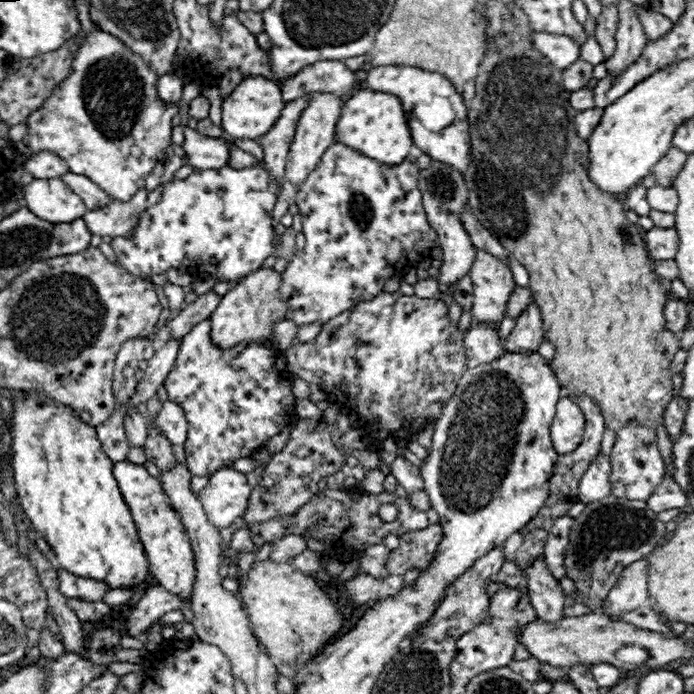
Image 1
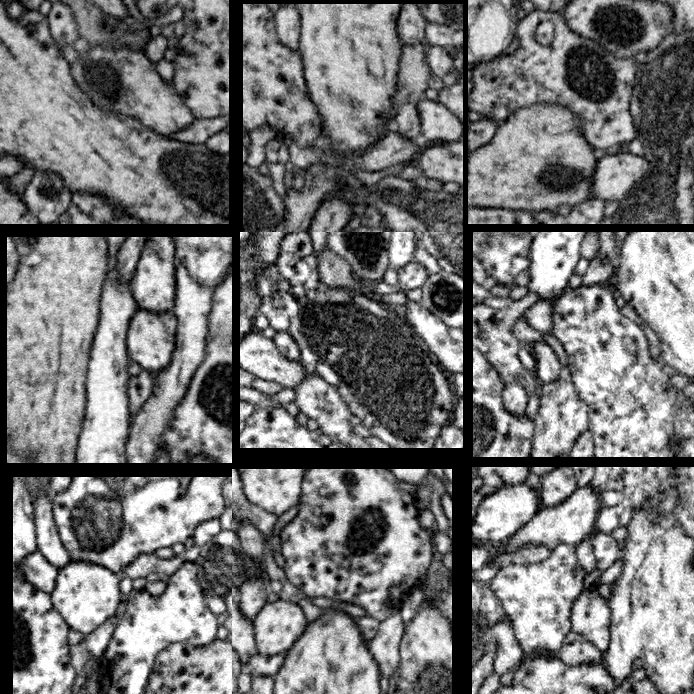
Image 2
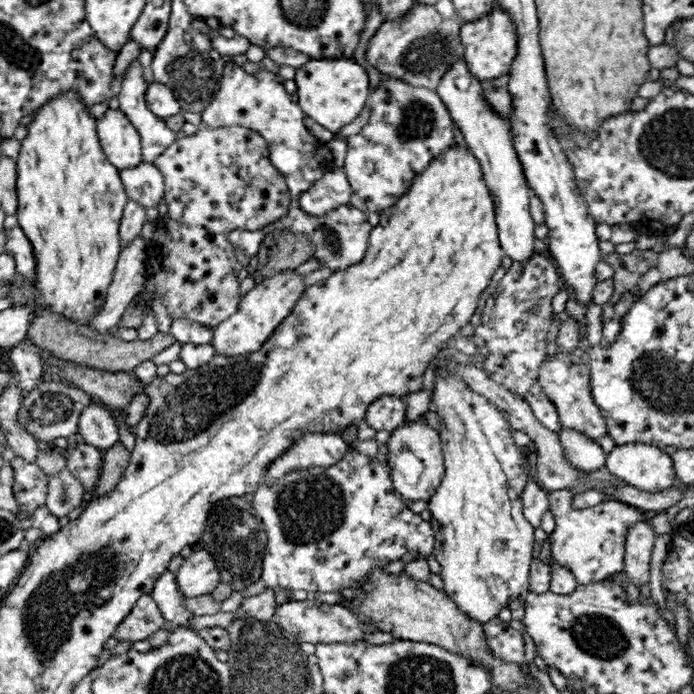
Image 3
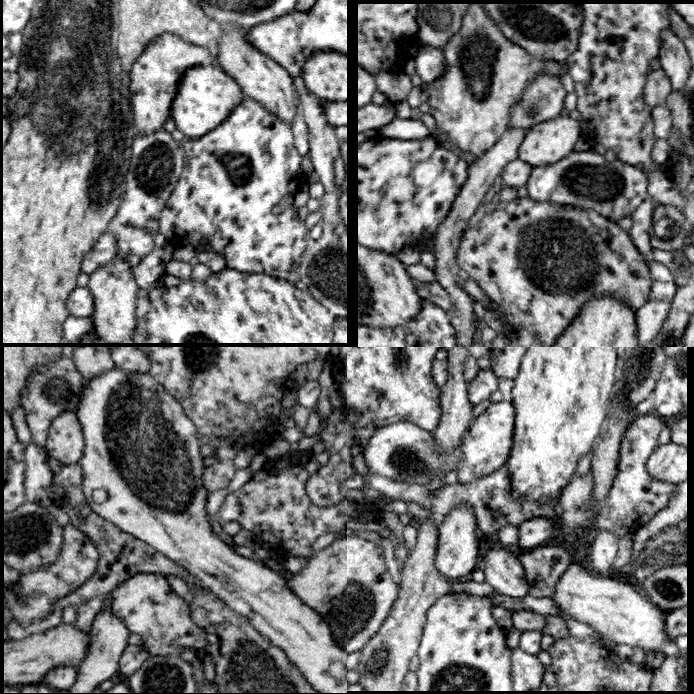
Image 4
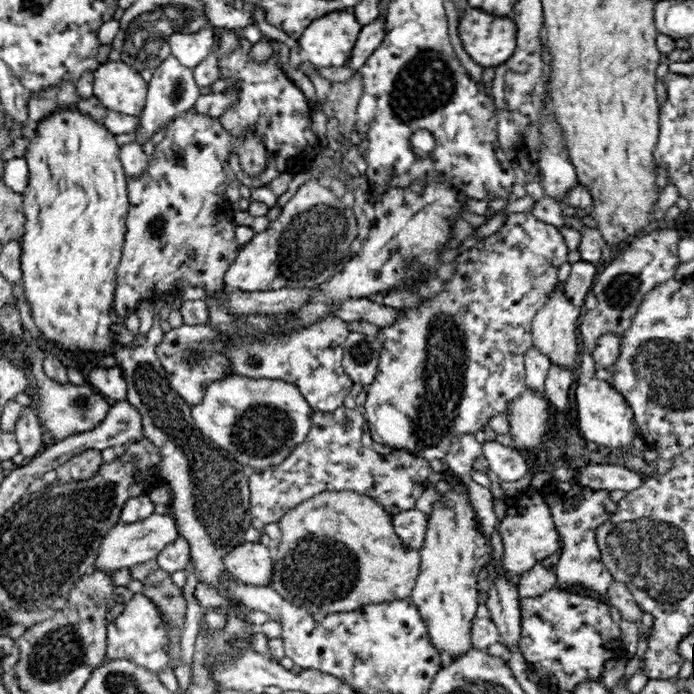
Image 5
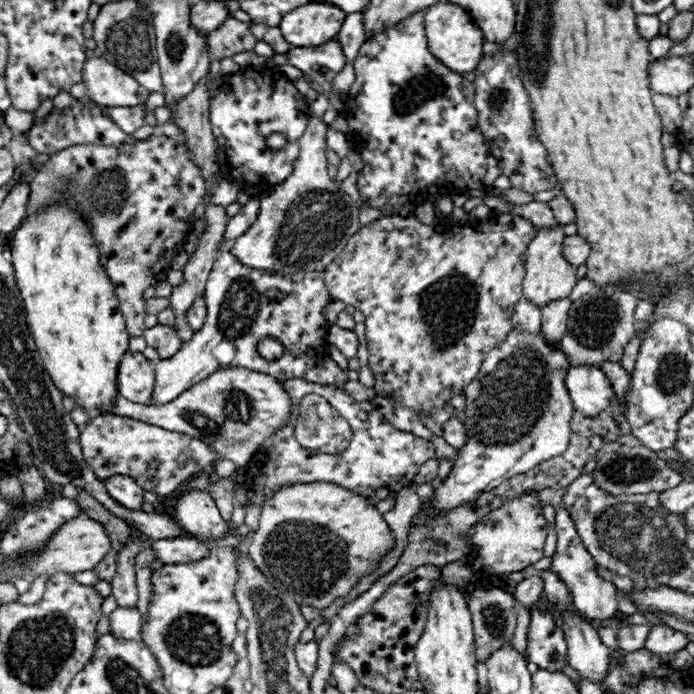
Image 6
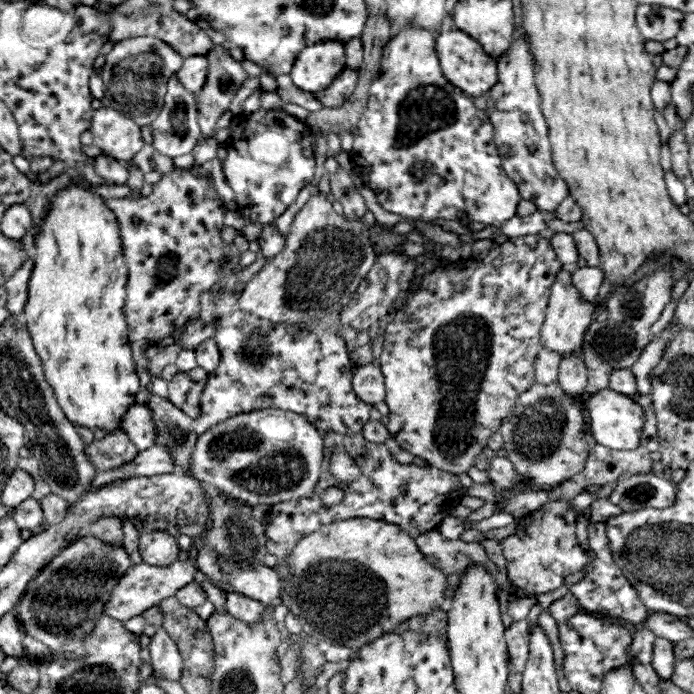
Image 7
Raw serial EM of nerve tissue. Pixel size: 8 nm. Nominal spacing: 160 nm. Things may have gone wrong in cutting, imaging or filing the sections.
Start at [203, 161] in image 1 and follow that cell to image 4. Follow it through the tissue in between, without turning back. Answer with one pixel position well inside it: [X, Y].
[339, 114]

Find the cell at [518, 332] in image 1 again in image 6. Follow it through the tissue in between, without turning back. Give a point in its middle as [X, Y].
[552, 317]

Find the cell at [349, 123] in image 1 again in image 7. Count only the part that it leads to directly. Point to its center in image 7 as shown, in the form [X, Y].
[463, 64]

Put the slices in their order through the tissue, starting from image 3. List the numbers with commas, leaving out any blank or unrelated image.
3, 2, 5, 7, 6, 4, 1

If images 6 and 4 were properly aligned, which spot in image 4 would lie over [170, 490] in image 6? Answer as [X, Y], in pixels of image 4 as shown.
[476, 543]

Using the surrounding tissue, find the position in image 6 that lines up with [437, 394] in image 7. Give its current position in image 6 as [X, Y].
[416, 362]

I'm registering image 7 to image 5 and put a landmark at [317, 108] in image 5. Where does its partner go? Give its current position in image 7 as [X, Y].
[313, 139]

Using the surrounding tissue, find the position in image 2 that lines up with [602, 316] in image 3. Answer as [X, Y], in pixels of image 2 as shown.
[523, 364]

